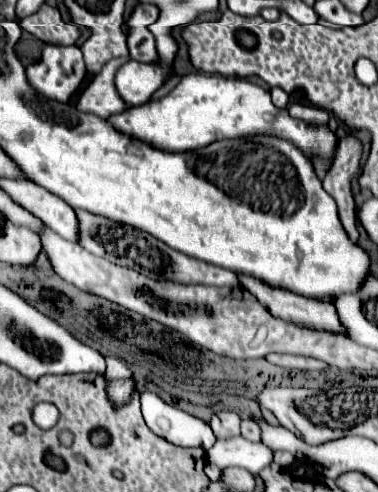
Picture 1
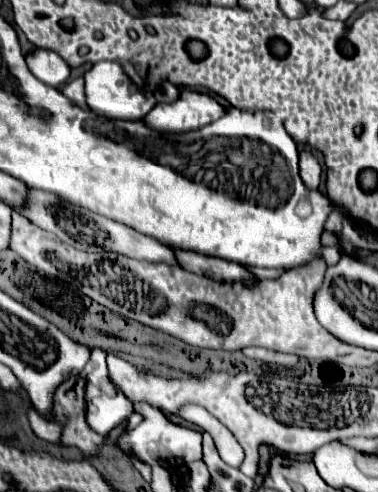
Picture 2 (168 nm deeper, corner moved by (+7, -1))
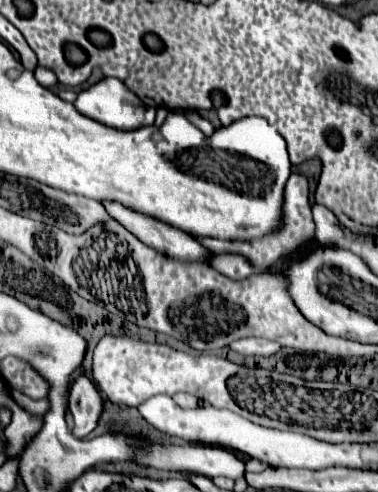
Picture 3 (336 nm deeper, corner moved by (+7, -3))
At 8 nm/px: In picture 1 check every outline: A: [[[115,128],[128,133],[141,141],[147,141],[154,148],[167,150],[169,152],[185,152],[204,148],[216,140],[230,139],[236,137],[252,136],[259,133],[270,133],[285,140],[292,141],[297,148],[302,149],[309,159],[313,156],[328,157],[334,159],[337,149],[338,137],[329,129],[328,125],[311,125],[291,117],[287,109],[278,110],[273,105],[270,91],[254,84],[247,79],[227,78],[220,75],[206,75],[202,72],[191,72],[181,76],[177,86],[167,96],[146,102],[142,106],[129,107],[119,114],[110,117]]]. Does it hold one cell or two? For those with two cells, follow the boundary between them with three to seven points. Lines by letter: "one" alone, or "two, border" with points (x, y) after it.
A: one

